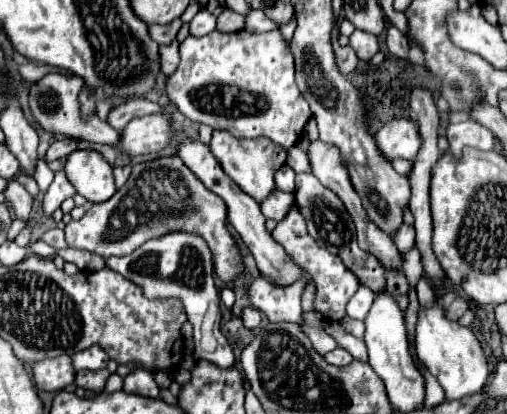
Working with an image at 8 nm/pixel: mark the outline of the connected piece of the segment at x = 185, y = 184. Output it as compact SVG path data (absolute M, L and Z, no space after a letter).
M178 156L132 166L128 182L110 200L92 204L80 220L70 220L64 228L70 248L86 248L102 258L128 256L150 238L158 238L172 230L196 232L208 242L216 274L222 282L232 282L240 276L242 256L226 228L224 200L210 192Z

